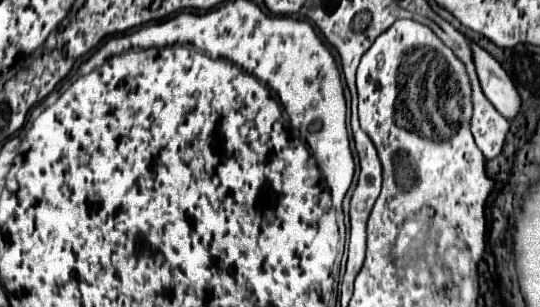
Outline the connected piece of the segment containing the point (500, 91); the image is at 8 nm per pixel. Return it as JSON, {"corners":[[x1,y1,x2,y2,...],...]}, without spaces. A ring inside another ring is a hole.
{"corners":[[469,37,467,41,469,41,475,71,477,71,485,97,493,103,493,107,499,113,503,113,503,117,513,119,515,113,519,113,519,95,515,93,515,85,511,77,507,77,505,69,487,51,483,51,475,41,471,41]]}

